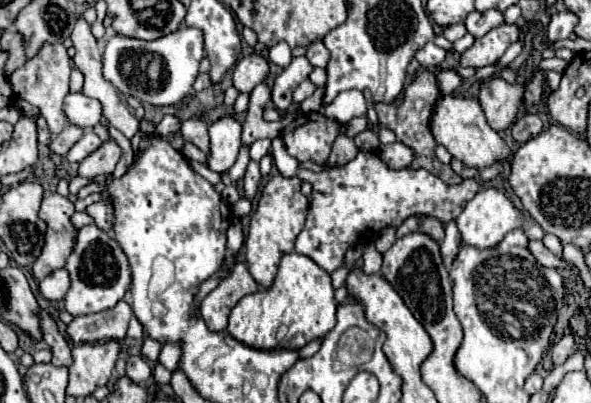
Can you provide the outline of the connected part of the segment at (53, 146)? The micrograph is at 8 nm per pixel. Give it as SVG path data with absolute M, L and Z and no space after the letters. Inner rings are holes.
M68 125L60 135L56 135L56 137L50 141L50 151L52 151L54 155L64 157L64 155L70 151L70 147L72 147L82 135L84 135L84 131L82 131L80 127Z

